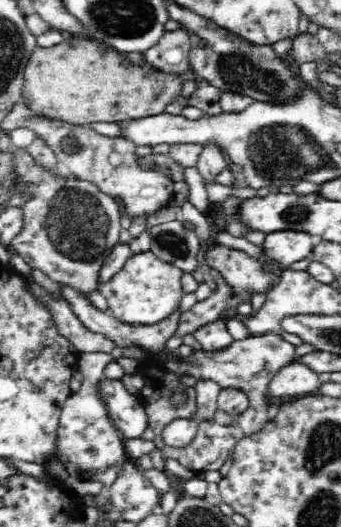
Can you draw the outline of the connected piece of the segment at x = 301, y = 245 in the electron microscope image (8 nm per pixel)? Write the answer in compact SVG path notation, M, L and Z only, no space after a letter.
M279 231L266 234L262 252L281 268L289 268L293 262L308 259L315 243L316 238L309 233Z

